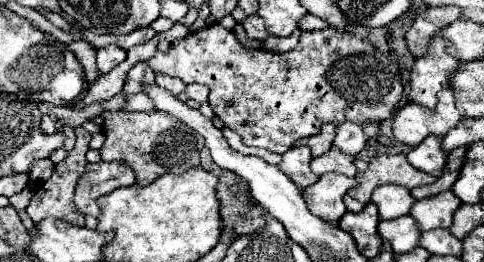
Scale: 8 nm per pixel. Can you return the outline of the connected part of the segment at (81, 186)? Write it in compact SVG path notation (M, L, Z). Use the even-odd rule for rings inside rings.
M96 162L86 164L84 174L76 184L74 204L82 214L92 214L98 218L100 208L96 200L102 194L110 194L122 186L134 186L134 170L124 162Z

